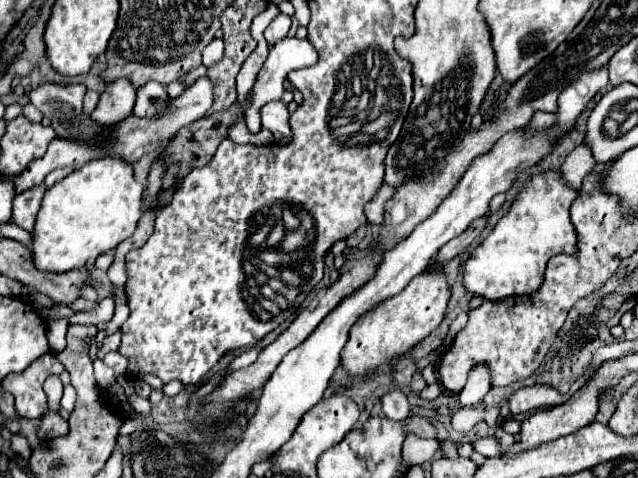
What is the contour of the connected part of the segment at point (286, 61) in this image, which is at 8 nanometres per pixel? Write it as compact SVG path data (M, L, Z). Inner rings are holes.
M284 38L284 40L274 44L274 48L270 50L264 66L260 68L260 72L256 76L256 82L254 82L254 88L252 88L252 102L246 108L246 126L248 126L250 132L258 132L262 128L262 124L260 124L260 110L262 110L262 106L272 102L272 100L280 100L282 98L282 94L284 94L284 78L288 76L288 72L296 70L296 68L312 66L314 62L318 62L318 54L316 54L314 46L310 46L308 40Z

